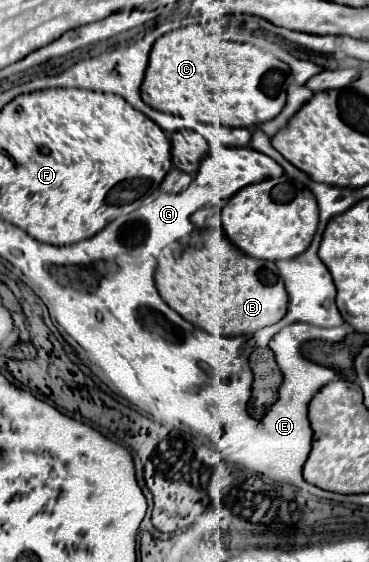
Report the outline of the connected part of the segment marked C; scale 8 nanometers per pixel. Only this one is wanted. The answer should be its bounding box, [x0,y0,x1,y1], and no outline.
[141,22,289,128]

